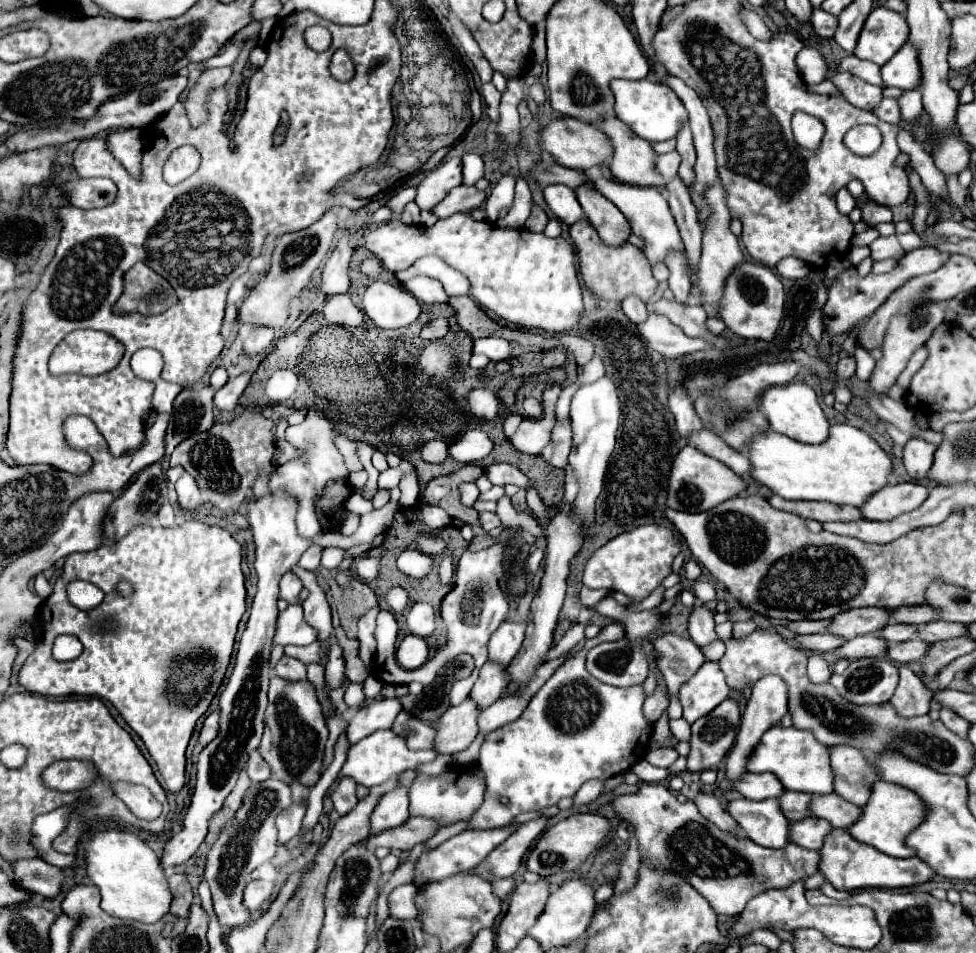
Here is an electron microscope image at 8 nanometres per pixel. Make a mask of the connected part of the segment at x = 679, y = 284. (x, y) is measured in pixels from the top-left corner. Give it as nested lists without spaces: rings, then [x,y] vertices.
[[[673,253],[671,261],[667,261],[667,267],[671,271],[669,275],[669,289],[675,295],[677,303],[687,303],[689,291],[691,291],[691,279],[687,275],[687,259],[681,253]]]

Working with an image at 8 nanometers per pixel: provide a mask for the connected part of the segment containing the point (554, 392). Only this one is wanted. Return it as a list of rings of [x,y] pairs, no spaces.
[[[557,384],[548,386],[543,392],[543,415],[539,419],[523,419],[515,435],[509,437],[517,451],[531,455],[539,455],[543,451],[555,425],[555,407],[561,391]]]

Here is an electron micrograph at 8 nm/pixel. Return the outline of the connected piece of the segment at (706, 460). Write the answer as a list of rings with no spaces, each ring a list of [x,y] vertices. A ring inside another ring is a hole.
[[[685,445],[675,455],[671,469],[669,469],[669,491],[667,491],[667,505],[677,511],[687,513],[699,513],[713,509],[715,505],[735,497],[739,491],[745,489],[745,481],[735,475],[729,467],[725,467],[721,461],[703,455],[699,449]]]

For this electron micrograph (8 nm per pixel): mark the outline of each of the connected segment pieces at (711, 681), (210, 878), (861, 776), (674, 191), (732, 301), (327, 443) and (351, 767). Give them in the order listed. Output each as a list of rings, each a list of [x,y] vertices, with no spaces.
[[[707,661],[699,673],[689,681],[689,685],[683,685],[681,689],[681,705],[683,705],[683,719],[687,719],[689,723],[695,723],[699,717],[707,715],[711,709],[715,709],[721,701],[725,701],[729,697],[729,685],[725,683],[725,675],[719,669],[717,663]]]
[[[267,779],[263,783],[251,785],[251,789],[247,791],[247,797],[243,799],[243,807],[237,811],[231,825],[223,829],[223,833],[211,847],[207,855],[205,881],[211,887],[213,907],[223,927],[235,929],[251,921],[251,913],[243,905],[245,881],[249,881],[249,873],[255,869],[259,855],[267,855],[269,859],[275,853],[275,847],[277,847],[275,817],[287,805],[291,805],[291,791],[287,783],[279,779]]]
[[[851,745],[829,747],[829,753],[835,775],[835,793],[845,801],[863,807],[871,795],[871,785],[877,781],[875,773],[871,773],[871,763],[867,761],[865,753]]]
[[[675,177],[667,183],[667,201],[669,201],[669,207],[671,207],[673,217],[677,221],[677,227],[681,231],[683,243],[687,247],[689,265],[691,265],[691,279],[693,279],[695,265],[699,263],[699,253],[701,253],[703,227],[697,221],[697,209],[691,203],[689,187],[687,187],[687,183],[681,181],[681,177]]]
[[[743,261],[743,265],[739,265],[739,269],[735,269],[735,273],[731,273],[727,281],[719,315],[735,335],[743,339],[771,341],[781,323],[783,305],[785,305],[785,291],[775,271],[759,263]]]
[[[309,411],[307,419],[297,427],[289,427],[289,431],[291,433],[287,433],[287,441],[295,433],[297,439],[295,439],[293,445],[301,451],[301,455],[283,463],[283,465],[279,465],[279,467],[275,467],[275,471],[271,473],[271,479],[269,479],[269,489],[271,489],[271,493],[285,491],[285,493],[289,493],[297,499],[295,519],[297,533],[302,537],[311,539],[321,531],[321,525],[319,525],[319,519],[317,519],[317,513],[315,513],[315,501],[321,495],[325,483],[329,479],[335,479],[335,477],[347,477],[349,473],[343,465],[341,453],[337,451],[337,447],[333,443],[333,437],[335,437],[333,425],[327,417],[323,417],[321,411]]]
[[[377,731],[365,739],[361,739],[359,743],[351,745],[349,751],[347,751],[347,761],[339,773],[337,779],[353,779],[355,783],[359,785],[365,785],[365,787],[375,787],[375,785],[381,785],[383,781],[387,781],[389,777],[401,773],[401,771],[407,771],[407,769],[415,769],[417,765],[421,763],[427,763],[427,761],[433,761],[437,759],[439,753],[437,751],[411,751],[405,741],[401,737],[397,737],[393,731]]]

